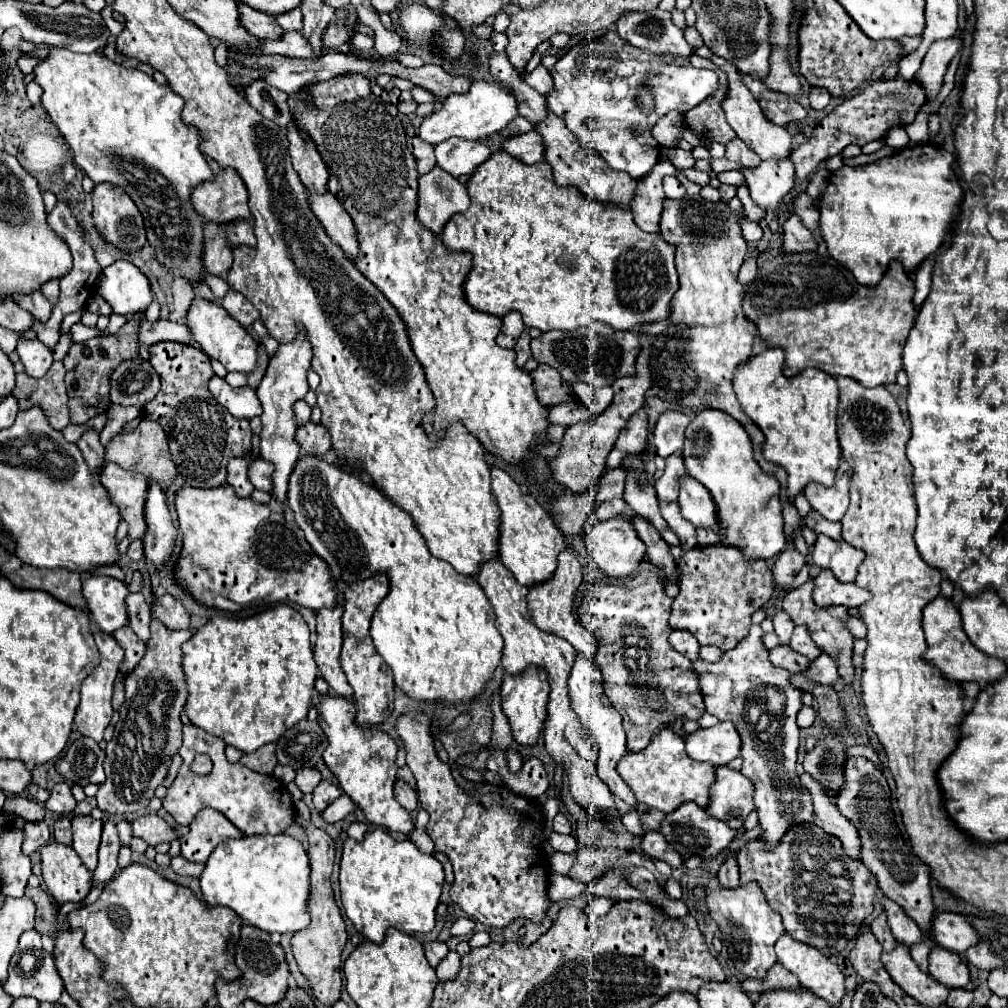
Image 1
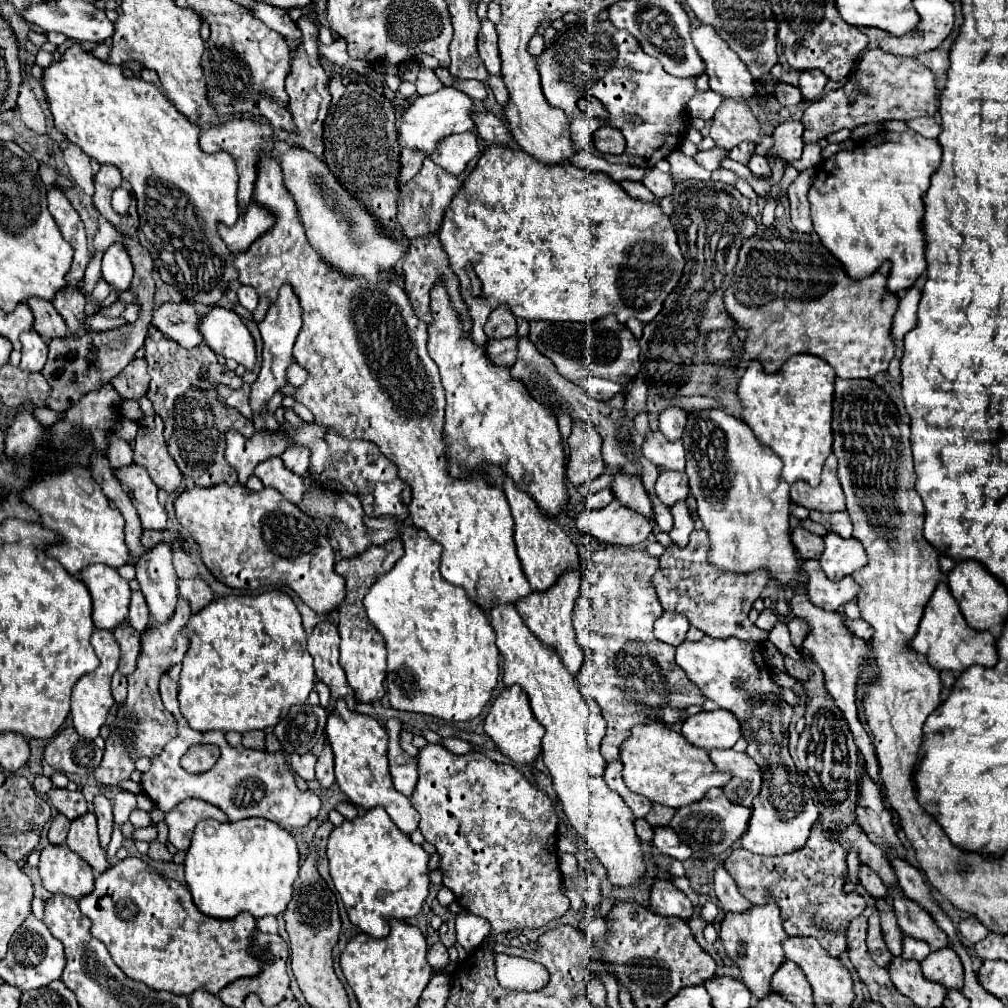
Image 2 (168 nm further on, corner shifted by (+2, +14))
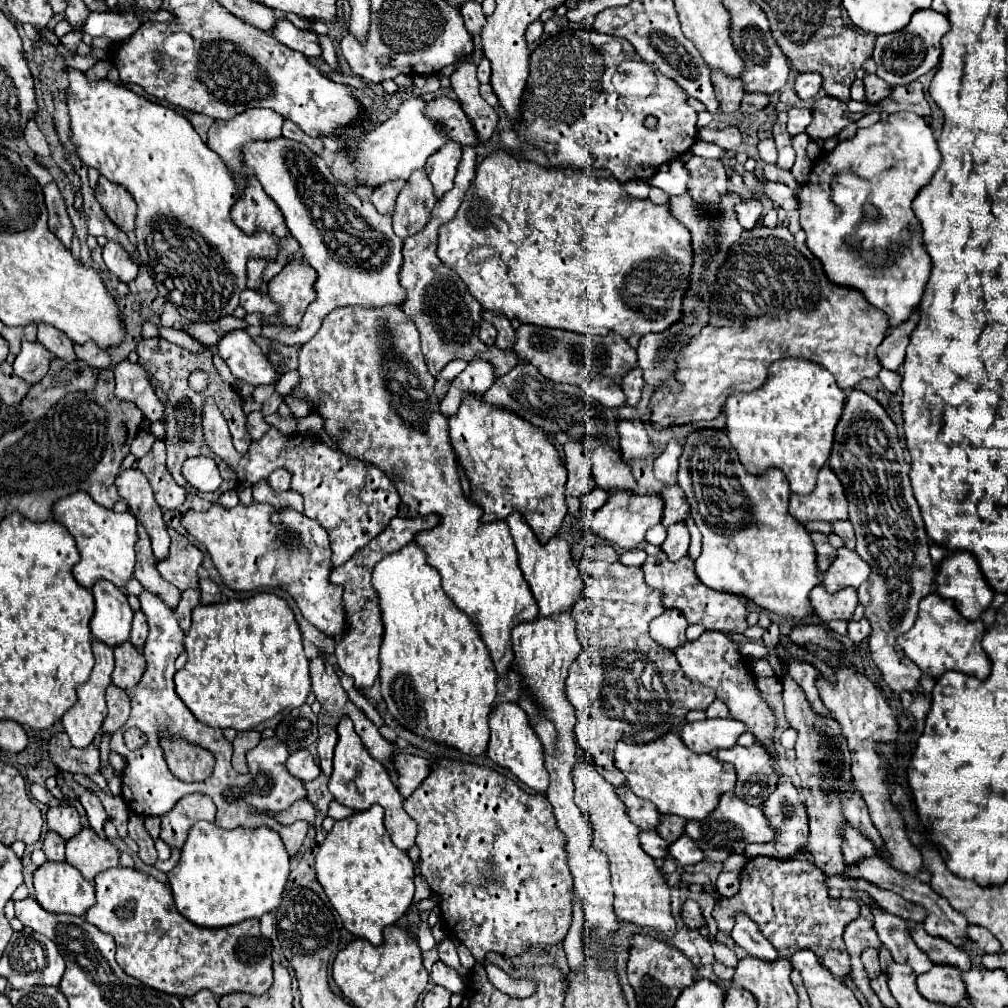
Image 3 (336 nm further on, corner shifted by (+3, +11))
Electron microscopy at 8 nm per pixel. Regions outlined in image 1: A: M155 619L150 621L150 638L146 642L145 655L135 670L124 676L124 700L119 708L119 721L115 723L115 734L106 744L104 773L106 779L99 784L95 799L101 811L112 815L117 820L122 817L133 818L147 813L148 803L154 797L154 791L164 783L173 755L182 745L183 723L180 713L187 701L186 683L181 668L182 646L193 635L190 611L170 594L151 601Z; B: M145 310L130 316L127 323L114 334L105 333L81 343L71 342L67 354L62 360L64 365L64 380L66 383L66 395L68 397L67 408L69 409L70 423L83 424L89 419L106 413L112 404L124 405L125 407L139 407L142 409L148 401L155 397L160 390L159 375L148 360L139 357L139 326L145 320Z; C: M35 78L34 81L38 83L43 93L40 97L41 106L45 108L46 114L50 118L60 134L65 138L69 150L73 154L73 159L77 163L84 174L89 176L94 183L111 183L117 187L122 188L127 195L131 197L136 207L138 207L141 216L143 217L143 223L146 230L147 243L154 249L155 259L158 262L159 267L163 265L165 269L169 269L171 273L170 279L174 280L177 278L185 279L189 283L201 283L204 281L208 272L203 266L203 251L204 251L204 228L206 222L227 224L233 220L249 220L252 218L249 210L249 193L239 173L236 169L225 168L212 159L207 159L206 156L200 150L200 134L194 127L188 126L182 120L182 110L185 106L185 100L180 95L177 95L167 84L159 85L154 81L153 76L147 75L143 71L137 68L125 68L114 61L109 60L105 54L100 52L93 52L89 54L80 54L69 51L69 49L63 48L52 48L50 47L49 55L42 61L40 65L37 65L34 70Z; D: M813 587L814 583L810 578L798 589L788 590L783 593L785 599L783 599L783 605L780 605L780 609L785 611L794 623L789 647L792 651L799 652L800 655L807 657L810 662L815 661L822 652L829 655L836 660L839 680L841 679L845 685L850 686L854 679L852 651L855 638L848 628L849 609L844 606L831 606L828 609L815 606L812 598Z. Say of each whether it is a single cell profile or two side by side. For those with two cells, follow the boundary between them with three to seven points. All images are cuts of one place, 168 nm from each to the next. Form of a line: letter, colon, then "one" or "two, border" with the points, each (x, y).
A: two, border (156, 618), (170, 628), (190, 629)
B: two, border (138, 356), (123, 360), (111, 372), (109, 399), (112, 403)
C: two, border (209, 159), (213, 178), (199, 184), (190, 194), (193, 207), (205, 222)
D: two, border (794, 626), (803, 625), (808, 630), (808, 635), (814, 645), (821, 652)

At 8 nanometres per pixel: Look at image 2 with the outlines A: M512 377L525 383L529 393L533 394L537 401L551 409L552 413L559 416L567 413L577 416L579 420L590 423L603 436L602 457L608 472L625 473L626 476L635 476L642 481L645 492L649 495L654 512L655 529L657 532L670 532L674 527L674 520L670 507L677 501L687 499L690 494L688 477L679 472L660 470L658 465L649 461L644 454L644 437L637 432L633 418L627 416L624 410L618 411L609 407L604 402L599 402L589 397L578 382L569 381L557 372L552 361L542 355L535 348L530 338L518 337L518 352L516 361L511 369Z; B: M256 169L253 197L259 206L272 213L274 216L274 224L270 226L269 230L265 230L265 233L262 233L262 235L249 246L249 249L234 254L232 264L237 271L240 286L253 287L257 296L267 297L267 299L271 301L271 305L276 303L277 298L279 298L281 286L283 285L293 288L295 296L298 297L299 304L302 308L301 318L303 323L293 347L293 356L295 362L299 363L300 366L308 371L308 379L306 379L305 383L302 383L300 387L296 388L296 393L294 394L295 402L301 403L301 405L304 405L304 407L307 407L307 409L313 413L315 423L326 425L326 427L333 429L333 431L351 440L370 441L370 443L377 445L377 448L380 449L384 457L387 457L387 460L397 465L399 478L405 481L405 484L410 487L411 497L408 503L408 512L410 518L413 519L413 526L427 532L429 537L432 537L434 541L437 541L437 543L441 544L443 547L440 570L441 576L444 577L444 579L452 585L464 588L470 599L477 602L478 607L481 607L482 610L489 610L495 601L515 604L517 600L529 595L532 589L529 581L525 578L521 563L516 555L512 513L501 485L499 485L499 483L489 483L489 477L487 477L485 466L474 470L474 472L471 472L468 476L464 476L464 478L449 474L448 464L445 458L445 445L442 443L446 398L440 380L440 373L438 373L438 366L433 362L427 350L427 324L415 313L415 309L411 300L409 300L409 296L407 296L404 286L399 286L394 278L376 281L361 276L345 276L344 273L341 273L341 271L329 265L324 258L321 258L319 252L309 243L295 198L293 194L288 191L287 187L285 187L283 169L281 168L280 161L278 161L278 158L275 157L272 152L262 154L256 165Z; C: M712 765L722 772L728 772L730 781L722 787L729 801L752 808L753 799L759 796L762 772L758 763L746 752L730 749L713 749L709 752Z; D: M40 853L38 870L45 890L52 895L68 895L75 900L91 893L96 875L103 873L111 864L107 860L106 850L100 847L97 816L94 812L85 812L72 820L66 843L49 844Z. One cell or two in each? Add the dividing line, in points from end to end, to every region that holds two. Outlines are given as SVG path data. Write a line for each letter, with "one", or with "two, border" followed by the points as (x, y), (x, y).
A: two, border (660, 470), (654, 483), (654, 493), (669, 507)
B: one
C: one
D: two, border (66, 843), (69, 848), (88, 864), (95, 875)

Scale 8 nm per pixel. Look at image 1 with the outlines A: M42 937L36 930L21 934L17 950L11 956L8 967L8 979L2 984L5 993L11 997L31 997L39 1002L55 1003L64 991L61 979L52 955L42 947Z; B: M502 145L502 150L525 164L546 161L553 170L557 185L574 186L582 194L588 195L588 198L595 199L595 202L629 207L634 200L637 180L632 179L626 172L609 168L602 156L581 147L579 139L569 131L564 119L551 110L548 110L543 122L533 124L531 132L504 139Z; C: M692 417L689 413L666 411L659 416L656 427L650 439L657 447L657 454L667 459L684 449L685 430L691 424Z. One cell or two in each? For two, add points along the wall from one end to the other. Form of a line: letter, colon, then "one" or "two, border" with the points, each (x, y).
A: one
B: two, border (533, 129), (541, 139), (542, 157), (544, 159)
C: one

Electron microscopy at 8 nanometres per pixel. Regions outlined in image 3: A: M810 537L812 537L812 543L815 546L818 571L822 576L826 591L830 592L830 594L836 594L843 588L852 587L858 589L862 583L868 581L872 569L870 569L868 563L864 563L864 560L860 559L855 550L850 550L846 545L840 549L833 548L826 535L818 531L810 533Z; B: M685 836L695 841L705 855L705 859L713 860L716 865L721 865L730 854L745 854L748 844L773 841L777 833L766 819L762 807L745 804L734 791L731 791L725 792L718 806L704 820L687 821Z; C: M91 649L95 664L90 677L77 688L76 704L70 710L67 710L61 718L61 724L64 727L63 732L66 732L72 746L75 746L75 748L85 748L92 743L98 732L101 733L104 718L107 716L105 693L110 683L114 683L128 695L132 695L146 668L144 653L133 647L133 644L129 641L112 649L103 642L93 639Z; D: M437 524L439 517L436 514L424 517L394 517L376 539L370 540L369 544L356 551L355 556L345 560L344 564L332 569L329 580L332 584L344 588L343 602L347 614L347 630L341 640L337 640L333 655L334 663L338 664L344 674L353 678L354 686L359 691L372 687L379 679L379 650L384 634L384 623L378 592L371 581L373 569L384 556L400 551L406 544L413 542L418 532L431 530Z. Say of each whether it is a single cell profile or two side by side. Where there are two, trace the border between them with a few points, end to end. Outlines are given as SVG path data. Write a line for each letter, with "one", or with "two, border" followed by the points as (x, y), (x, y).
A: two, border (837, 549), (834, 559), (822, 576)
B: one
C: two, border (113, 649), (114, 666), (110, 675), (112, 682)
D: one

